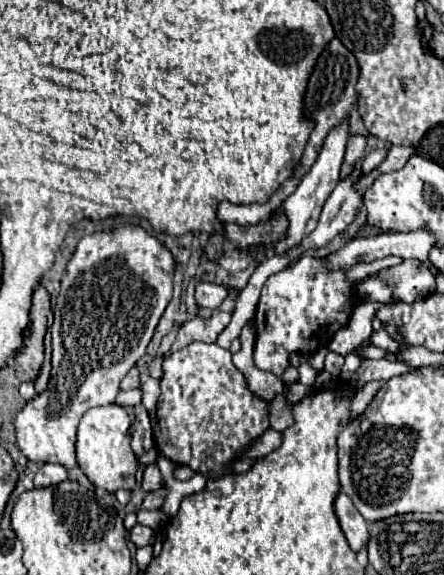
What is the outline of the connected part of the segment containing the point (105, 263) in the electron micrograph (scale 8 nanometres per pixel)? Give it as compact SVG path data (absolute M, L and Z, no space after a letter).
M124 226L124 228L118 228L114 232L100 232L100 234L90 234L90 236L84 236L72 256L72 260L68 262L66 266L66 272L62 276L62 288L60 288L60 294L58 294L58 300L56 300L56 306L54 306L54 324L52 324L52 374L50 374L50 382L48 382L48 388L38 394L36 398L32 398L30 402L26 402L26 406L20 410L20 414L16 416L16 444L20 448L20 452L32 460L32 462L58 462L62 466L66 466L68 470L76 468L76 450L74 450L74 444L76 444L76 428L78 428L78 422L80 418L84 416L84 412L90 408L90 398L94 396L94 406L104 406L104 404L112 404L120 392L120 380L126 376L126 372L144 356L146 352L146 346L154 334L154 328L164 312L164 308L168 306L170 298L172 298L172 274L174 274L174 258L172 254L156 240L152 238L150 234L146 234L142 228L138 226Z

